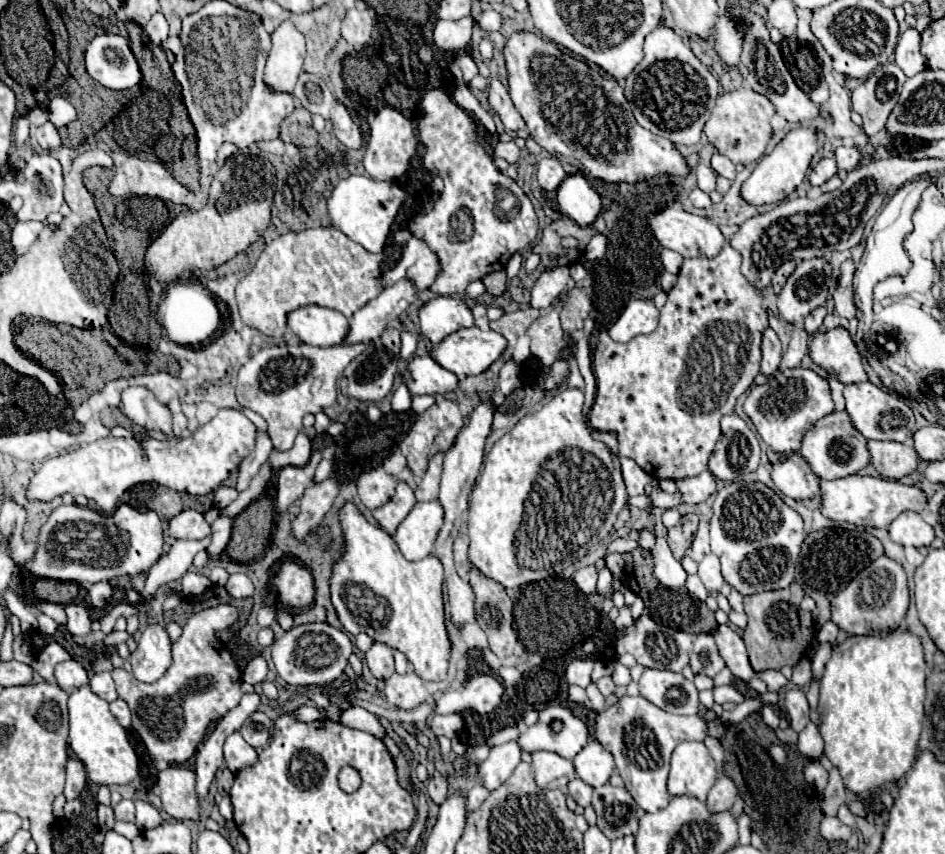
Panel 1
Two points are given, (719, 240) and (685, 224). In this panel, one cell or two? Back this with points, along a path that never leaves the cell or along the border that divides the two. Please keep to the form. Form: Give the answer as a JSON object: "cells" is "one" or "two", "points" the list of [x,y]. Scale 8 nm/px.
{"cells":"one","points":[[690,222]]}

